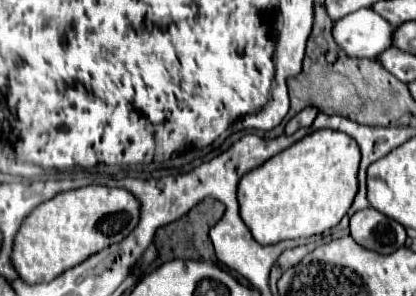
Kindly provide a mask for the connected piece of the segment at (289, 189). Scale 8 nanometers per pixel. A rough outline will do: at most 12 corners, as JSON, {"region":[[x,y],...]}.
{"region":[[316,130],[240,178],[258,244],[322,234],[360,150]]}

